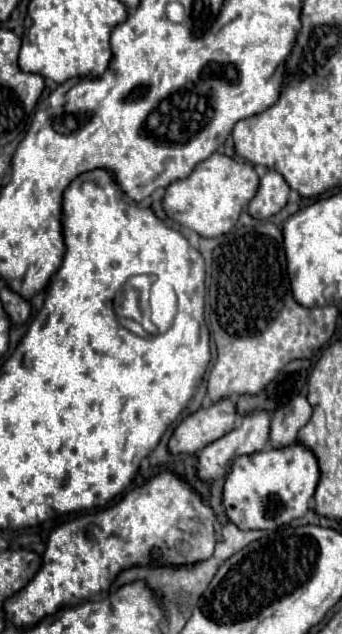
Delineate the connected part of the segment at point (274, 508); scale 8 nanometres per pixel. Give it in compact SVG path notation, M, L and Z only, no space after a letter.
M295 443L285 449L267 449L255 455L243 455L233 463L223 487L223 505L229 521L243 531L249 529L277 529L309 511L315 487L319 481L319 467L315 455L303 445Z

